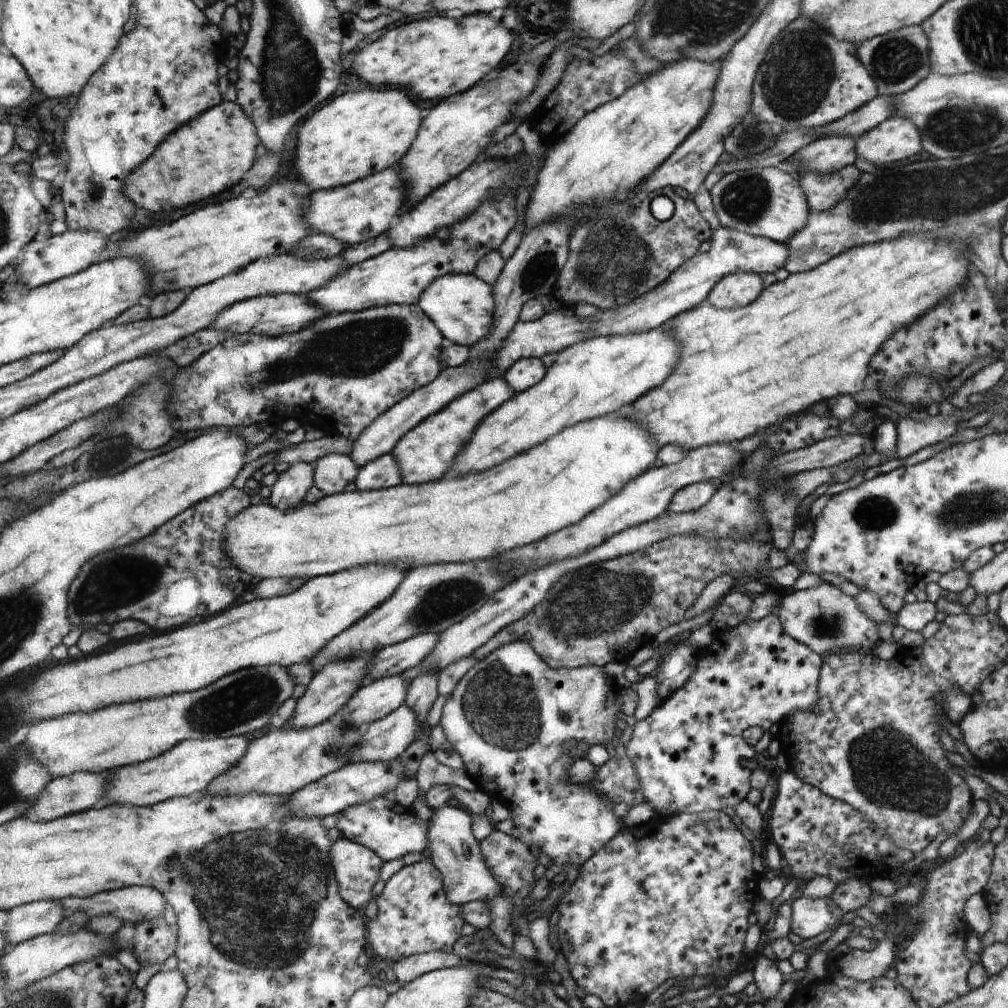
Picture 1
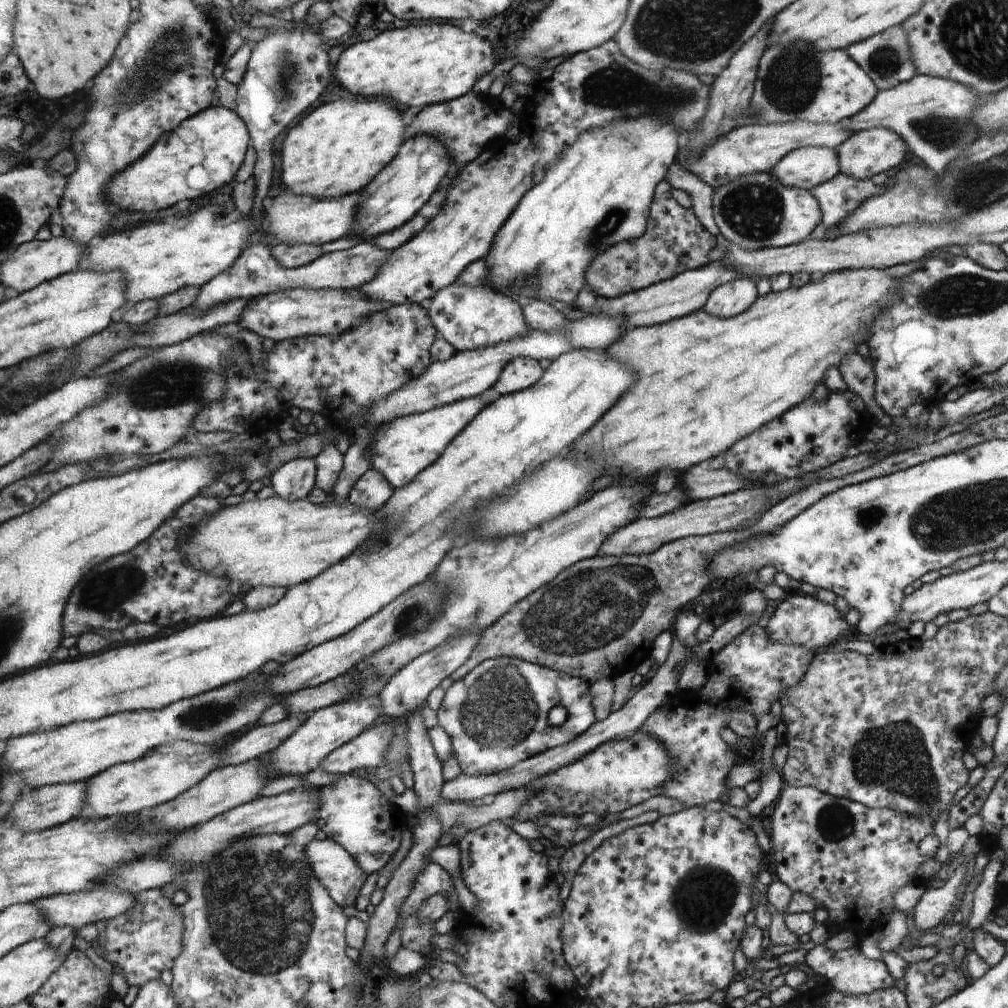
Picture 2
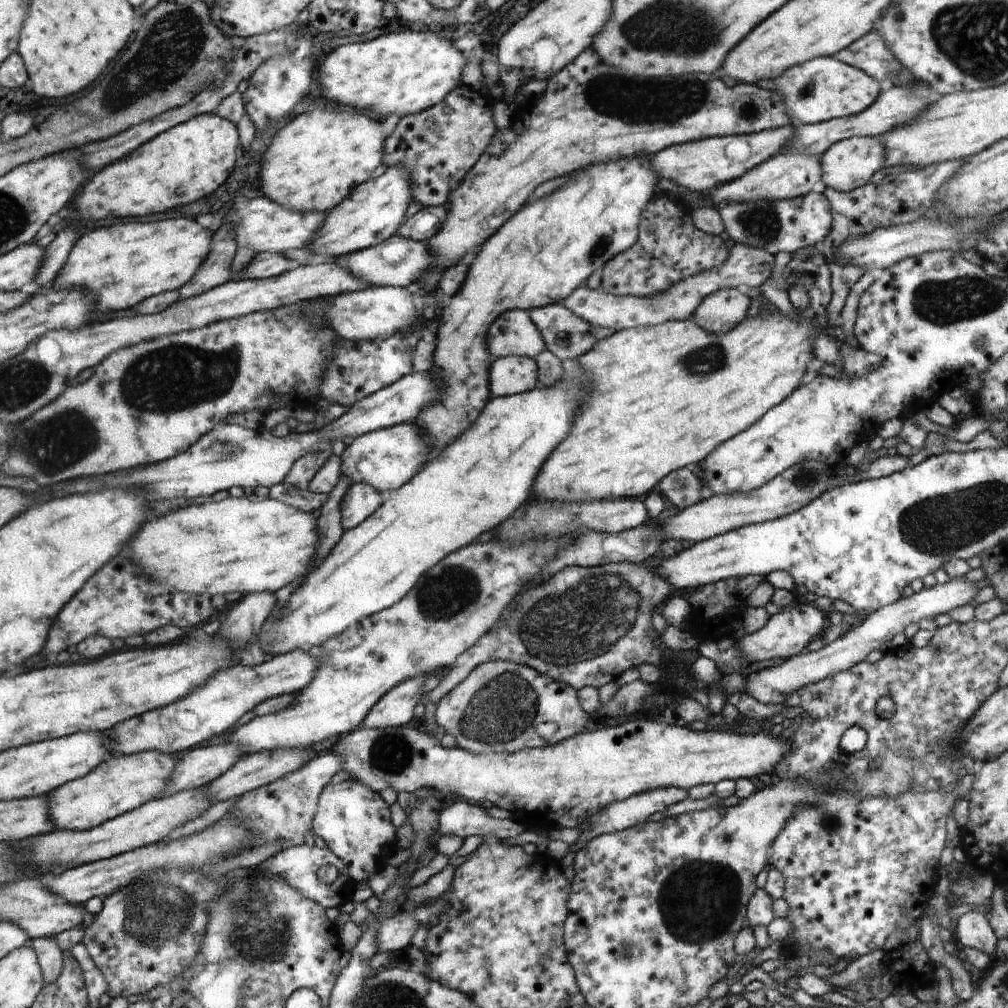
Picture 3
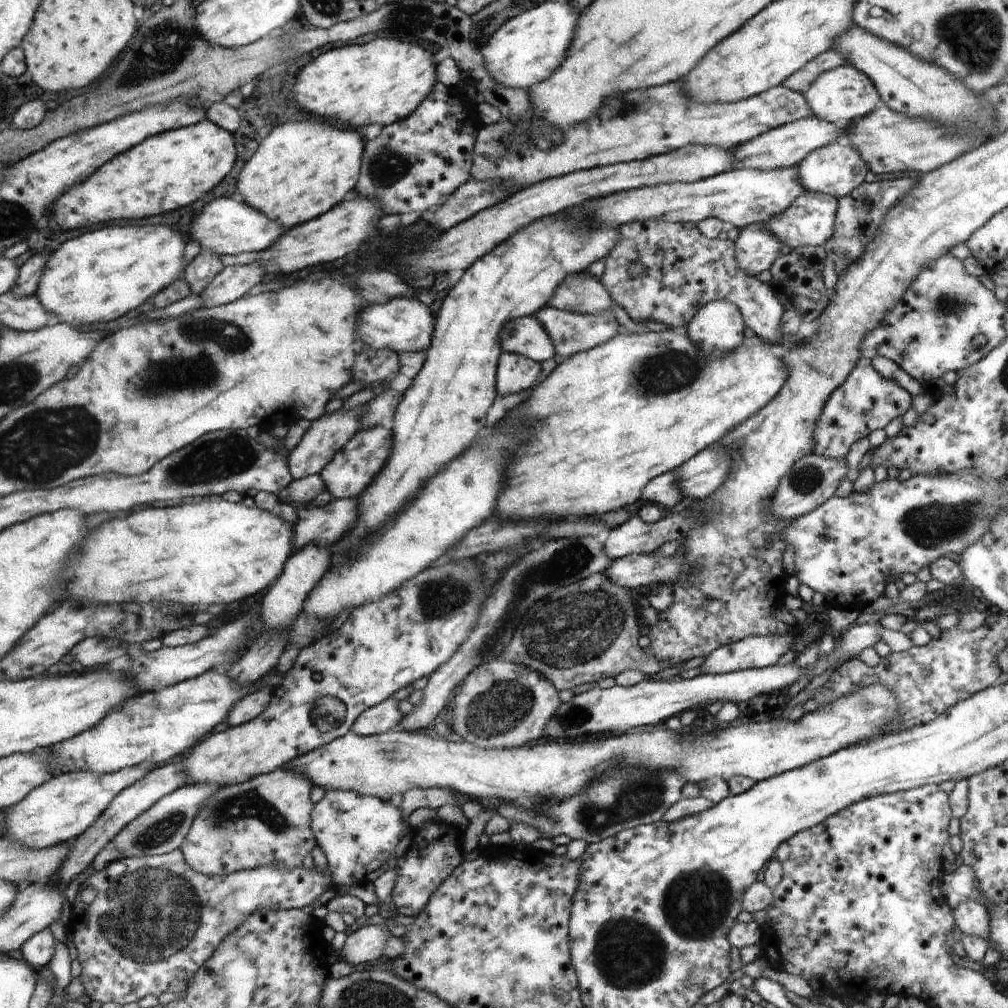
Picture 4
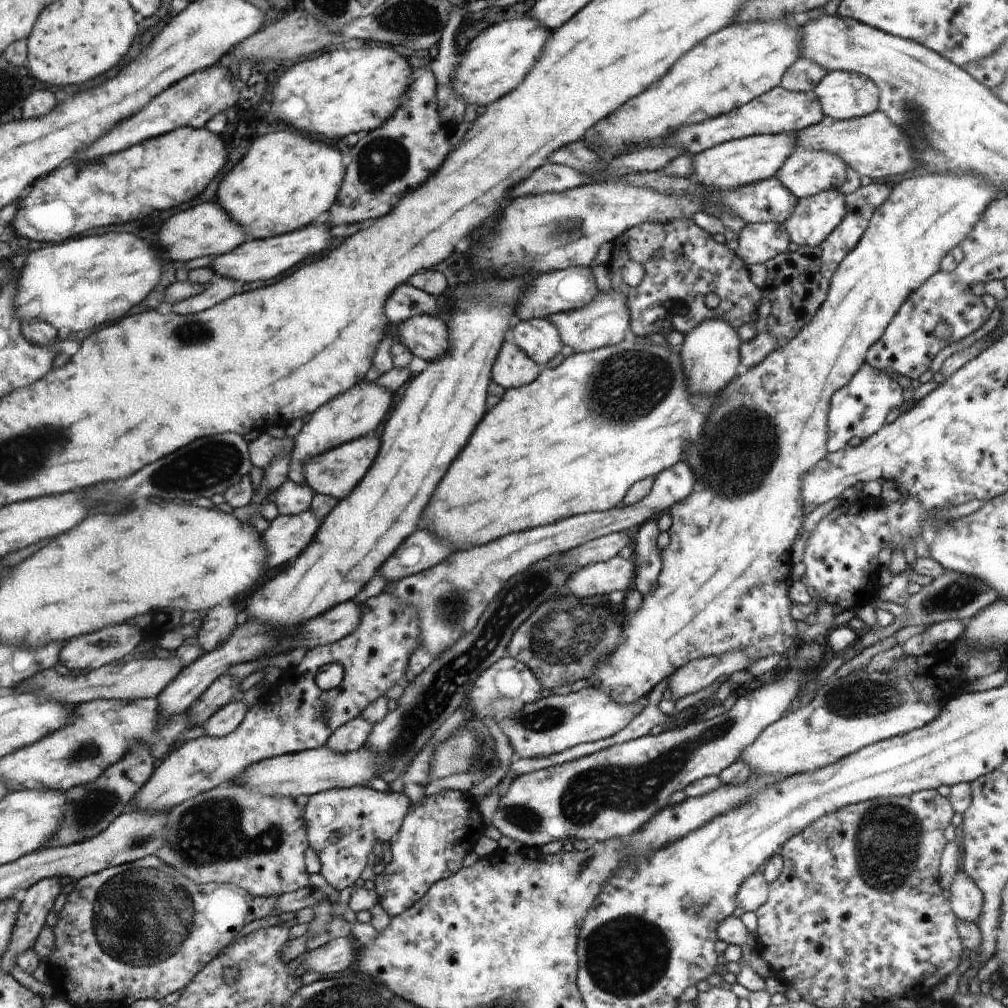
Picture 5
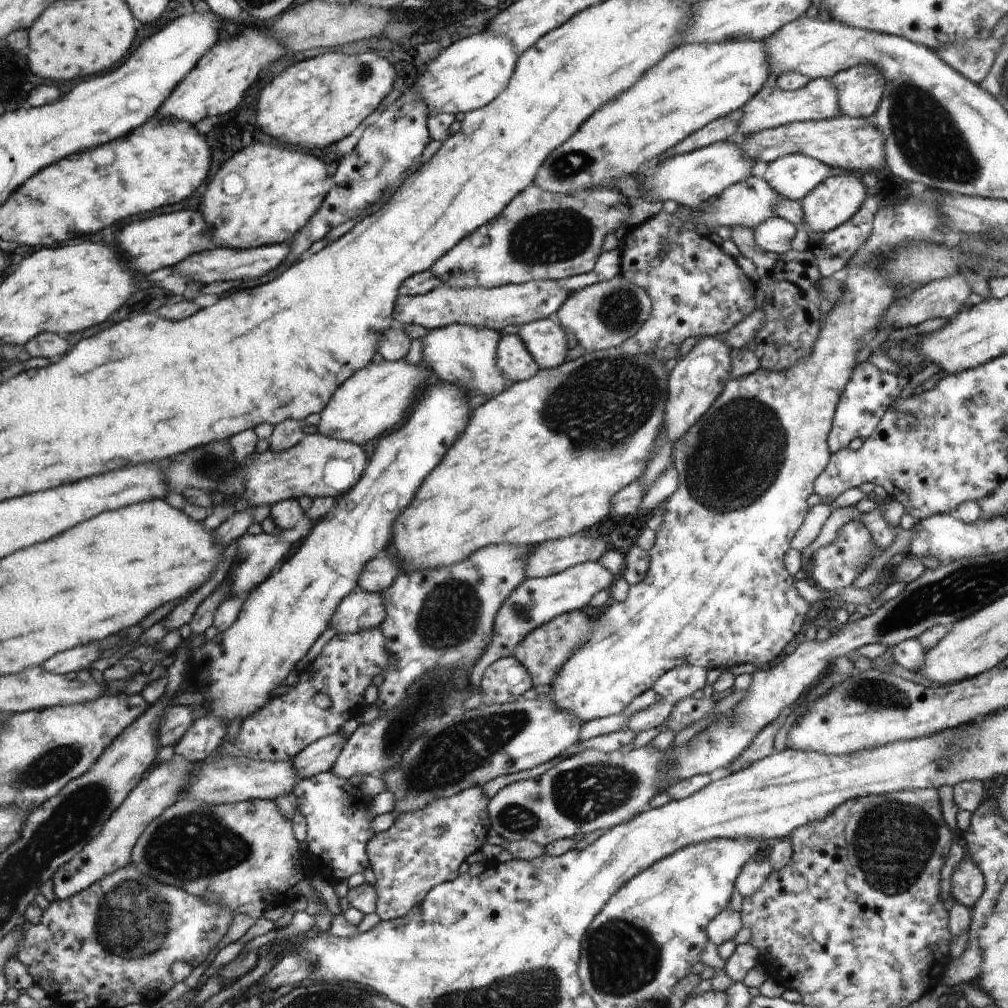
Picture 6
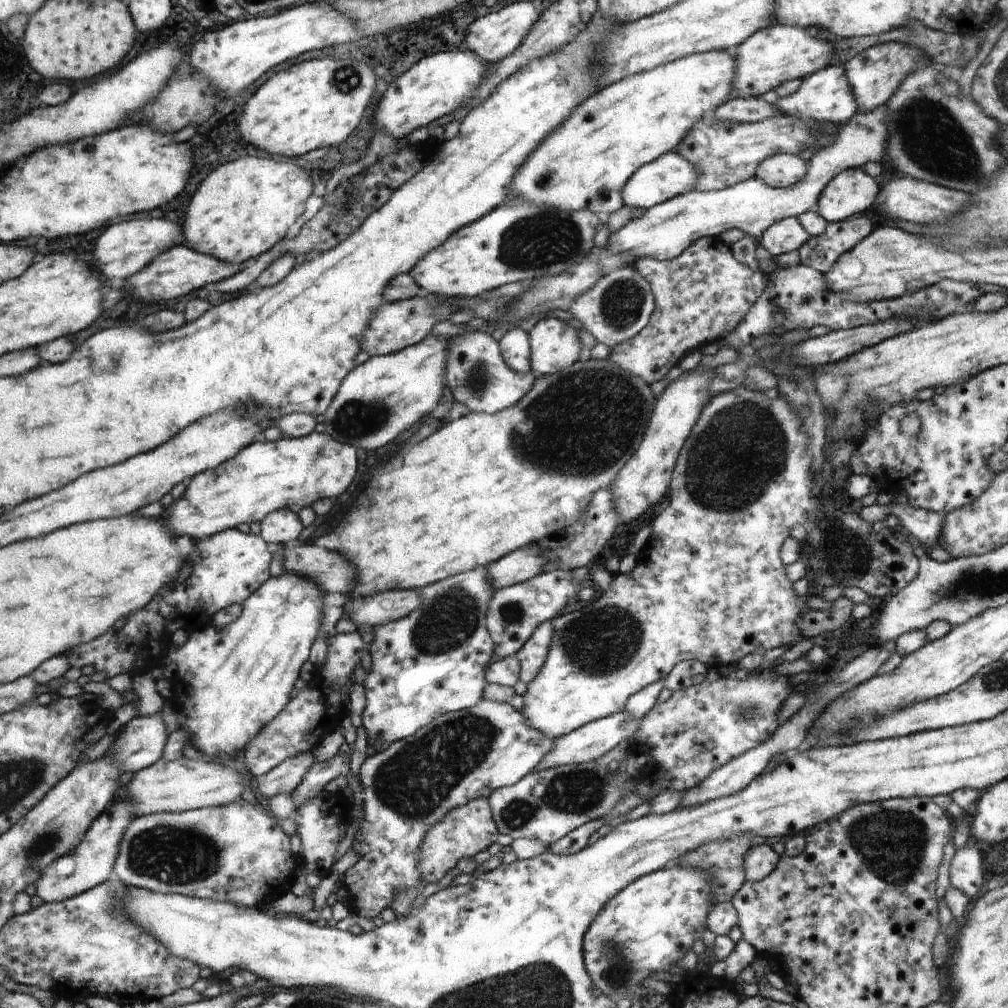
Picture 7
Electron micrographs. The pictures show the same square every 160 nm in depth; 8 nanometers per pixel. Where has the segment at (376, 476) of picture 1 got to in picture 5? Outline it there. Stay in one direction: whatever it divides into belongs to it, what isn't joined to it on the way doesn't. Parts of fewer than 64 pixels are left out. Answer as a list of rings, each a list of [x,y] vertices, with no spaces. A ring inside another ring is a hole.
[[[309,510],[290,516],[279,514],[260,534],[269,552],[266,572],[286,564],[288,560],[291,563],[292,560],[296,561],[298,554],[312,542],[318,530],[320,522],[314,516],[316,514]]]

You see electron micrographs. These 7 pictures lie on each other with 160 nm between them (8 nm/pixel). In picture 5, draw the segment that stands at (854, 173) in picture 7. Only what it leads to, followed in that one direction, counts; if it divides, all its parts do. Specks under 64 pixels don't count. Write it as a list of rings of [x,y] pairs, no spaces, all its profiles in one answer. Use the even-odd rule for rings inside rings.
[[[826,189],[814,196],[797,199],[791,217],[782,225],[798,246],[818,247],[842,222],[846,211],[845,195]]]

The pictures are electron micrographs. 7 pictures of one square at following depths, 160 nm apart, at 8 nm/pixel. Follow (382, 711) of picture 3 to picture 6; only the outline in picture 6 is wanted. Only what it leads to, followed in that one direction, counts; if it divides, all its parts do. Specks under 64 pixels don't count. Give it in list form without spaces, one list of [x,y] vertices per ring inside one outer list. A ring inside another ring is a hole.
[[[337,731],[334,735],[326,736],[317,743],[310,744],[300,755],[294,756],[291,761],[298,768],[298,776],[308,779],[330,771],[340,758],[346,743],[349,742],[348,738],[350,736]]]

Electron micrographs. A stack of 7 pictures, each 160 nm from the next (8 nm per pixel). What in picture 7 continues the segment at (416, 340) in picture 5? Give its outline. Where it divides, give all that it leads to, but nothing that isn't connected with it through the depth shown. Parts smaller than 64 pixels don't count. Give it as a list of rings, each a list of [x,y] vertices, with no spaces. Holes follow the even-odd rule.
[[[466,332],[448,338],[448,344],[450,348],[446,360],[445,383],[450,387],[454,398],[466,405],[470,412],[495,414],[514,407],[538,380],[538,374],[532,370],[522,374],[514,372],[505,364],[497,335],[487,332]]]

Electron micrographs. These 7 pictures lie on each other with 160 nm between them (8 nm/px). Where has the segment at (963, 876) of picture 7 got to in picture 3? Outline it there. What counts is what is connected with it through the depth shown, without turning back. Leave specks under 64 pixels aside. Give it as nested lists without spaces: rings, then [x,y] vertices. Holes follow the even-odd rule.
[[[970,910],[957,920],[956,941],[960,941],[965,947],[975,948],[995,955],[998,938],[990,926],[988,916],[981,912]]]

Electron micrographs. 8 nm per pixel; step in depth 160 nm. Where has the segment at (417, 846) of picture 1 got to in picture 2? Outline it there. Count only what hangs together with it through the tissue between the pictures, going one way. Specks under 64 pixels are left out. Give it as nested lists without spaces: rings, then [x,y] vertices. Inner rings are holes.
[[[354,774],[337,777],[330,784],[320,788],[320,792],[321,808],[316,814],[318,828],[326,834],[328,839],[344,846],[367,875],[376,871],[380,872],[400,846],[400,836],[406,830],[406,823],[409,822],[407,814],[399,806],[388,802],[388,798],[378,790],[374,783]]]

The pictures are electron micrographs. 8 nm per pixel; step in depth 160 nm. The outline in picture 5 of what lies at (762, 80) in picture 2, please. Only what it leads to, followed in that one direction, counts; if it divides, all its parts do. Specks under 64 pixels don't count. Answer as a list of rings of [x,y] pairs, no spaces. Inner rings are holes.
[[[828,71],[813,91],[823,113],[836,120],[863,117],[879,109],[879,88],[858,72]]]

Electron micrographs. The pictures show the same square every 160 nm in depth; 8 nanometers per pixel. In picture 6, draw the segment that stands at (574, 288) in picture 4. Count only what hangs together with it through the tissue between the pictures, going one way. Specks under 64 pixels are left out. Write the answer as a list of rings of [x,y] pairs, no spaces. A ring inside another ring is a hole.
[[[532,280],[525,284],[506,284],[498,287],[450,288],[440,285],[424,295],[397,296],[394,319],[402,324],[417,324],[433,330],[450,324],[471,325],[480,329],[502,331],[507,326],[551,318],[568,300],[568,290],[558,281]]]

